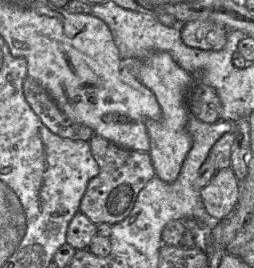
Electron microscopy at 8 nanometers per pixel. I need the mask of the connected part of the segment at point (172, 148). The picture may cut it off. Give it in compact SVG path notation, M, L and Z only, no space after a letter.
M164 51L154 52L143 59L140 81L155 94L162 111L160 119L145 121L150 139L148 153L156 176L164 182L172 183L177 179L183 161L192 147L192 138L187 130L189 116L187 97L196 81L174 61L169 53Z

